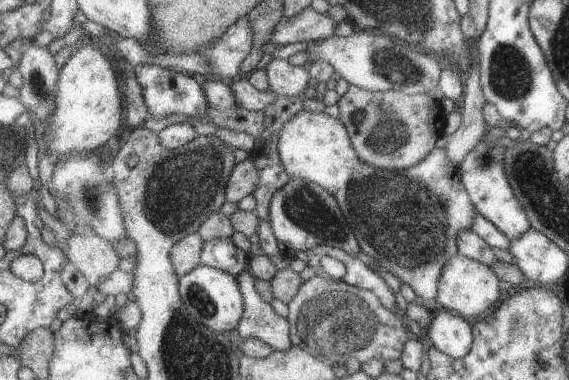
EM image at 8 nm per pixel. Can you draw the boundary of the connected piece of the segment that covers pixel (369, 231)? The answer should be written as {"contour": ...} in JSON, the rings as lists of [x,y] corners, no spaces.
{"contour":[[[302,110],[298,112],[292,119],[289,119],[285,123],[285,127],[281,133],[281,139],[279,141],[279,152],[281,160],[284,162],[286,171],[291,177],[303,177],[312,182],[319,183],[322,187],[325,187],[341,205],[344,215],[349,219],[350,227],[353,227],[354,233],[357,235],[358,241],[361,243],[362,253],[372,256],[372,260],[376,261],[379,265],[382,265],[386,270],[390,271],[394,276],[397,276],[401,282],[407,283],[411,289],[424,299],[424,302],[428,302],[430,299],[437,297],[437,287],[439,283],[439,275],[444,267],[446,261],[452,258],[457,253],[456,239],[458,233],[462,230],[469,229],[472,226],[473,219],[476,217],[476,209],[472,205],[472,201],[469,199],[469,195],[465,190],[463,183],[461,182],[461,176],[456,171],[456,166],[449,162],[448,156],[445,155],[443,149],[434,148],[426,159],[423,159],[418,165],[412,166],[408,170],[396,171],[385,170],[379,168],[360,159],[357,151],[354,149],[350,134],[345,123],[342,123],[340,118],[334,118],[325,112],[312,112],[308,110]]]}

